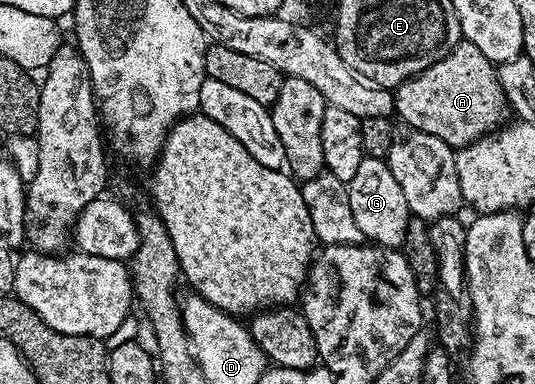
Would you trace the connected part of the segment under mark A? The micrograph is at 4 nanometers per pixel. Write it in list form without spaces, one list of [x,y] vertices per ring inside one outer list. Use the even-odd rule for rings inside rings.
[[[460,40],[455,45],[453,52],[437,64],[425,68],[417,76],[405,80],[400,86],[394,87],[395,114],[403,117],[411,125],[412,131],[429,136],[437,136],[445,140],[453,148],[467,146],[471,142],[476,142],[478,138],[486,138],[488,134],[500,129],[504,125],[503,117],[509,114],[509,105],[505,92],[498,82],[498,72],[496,63],[490,62],[485,55],[477,48],[477,44]]]

